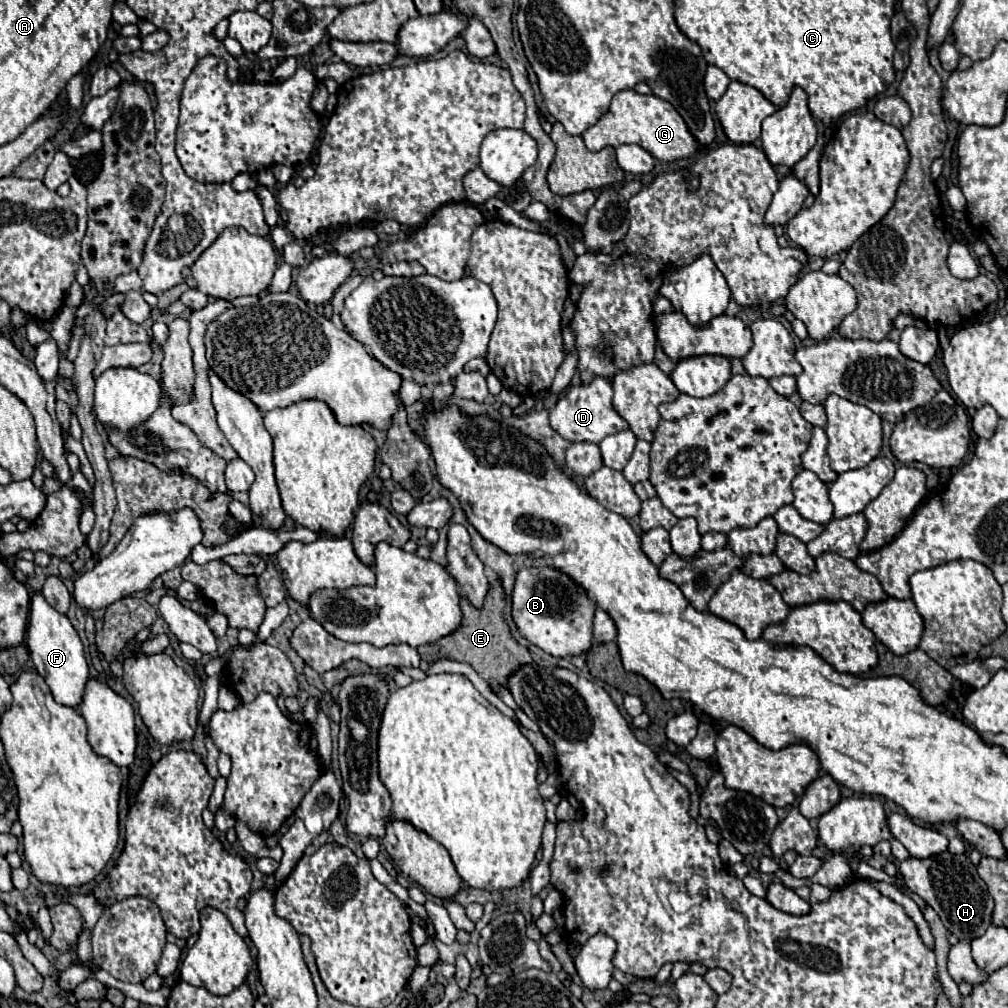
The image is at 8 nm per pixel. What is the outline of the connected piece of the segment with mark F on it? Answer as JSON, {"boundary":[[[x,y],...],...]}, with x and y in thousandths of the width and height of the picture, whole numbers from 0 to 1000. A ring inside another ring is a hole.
{"boundary":[[[33,588],[31,606],[29,606],[29,622],[27,622],[27,642],[33,654],[35,664],[45,672],[47,680],[57,697],[76,701],[80,697],[84,678],[88,674],[88,660],[82,648],[80,634],[70,620],[68,612],[53,604],[41,588]]]}

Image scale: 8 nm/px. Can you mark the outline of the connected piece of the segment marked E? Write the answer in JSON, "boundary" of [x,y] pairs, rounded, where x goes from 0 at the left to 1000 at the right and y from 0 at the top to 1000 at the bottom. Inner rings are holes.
{"boundary":[[[491,574],[485,580],[479,602],[475,602],[475,604],[469,602],[461,592],[457,592],[459,616],[457,616],[455,624],[451,624],[451,628],[445,628],[443,632],[438,632],[436,636],[430,636],[428,640],[416,640],[414,646],[416,646],[418,654],[430,656],[430,654],[436,654],[436,652],[443,652],[443,654],[451,654],[451,656],[465,656],[471,662],[471,666],[487,678],[487,682],[501,680],[503,672],[509,666],[513,666],[515,660],[527,656],[527,650],[525,650],[523,642],[515,640],[509,634],[509,630],[505,626],[505,620],[501,618],[499,604],[501,604],[501,588],[499,588],[499,582],[497,582],[495,574]]]}

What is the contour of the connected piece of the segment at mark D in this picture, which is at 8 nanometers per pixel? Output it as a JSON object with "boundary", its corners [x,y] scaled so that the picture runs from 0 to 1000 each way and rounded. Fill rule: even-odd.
{"boundary":[[[590,374],[584,382],[566,382],[551,400],[551,404],[545,410],[547,424],[563,438],[584,438],[584,439],[596,439],[600,434],[610,432],[614,428],[624,426],[622,418],[608,406],[608,384],[604,376]]]}

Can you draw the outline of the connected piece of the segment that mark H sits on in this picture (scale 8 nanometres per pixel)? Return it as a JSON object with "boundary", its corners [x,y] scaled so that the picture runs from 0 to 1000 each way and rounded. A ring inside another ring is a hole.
{"boundary":[[[941,844],[922,850],[922,852],[898,852],[892,856],[894,868],[902,884],[910,886],[914,892],[926,900],[941,926],[949,928],[953,934],[963,934],[979,924],[983,918],[985,906],[985,890],[979,884],[977,874],[971,870],[967,858],[961,854],[959,848],[943,848]]]}

